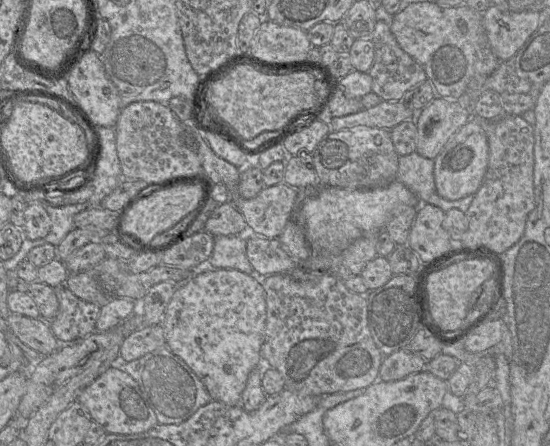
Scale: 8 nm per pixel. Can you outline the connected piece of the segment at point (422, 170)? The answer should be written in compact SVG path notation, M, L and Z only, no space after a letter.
M416 151L399 157L397 180L409 188L421 203L428 203L439 207L444 212L458 209L466 213L474 195L459 200L447 200L436 191L434 181L434 159L425 158Z

